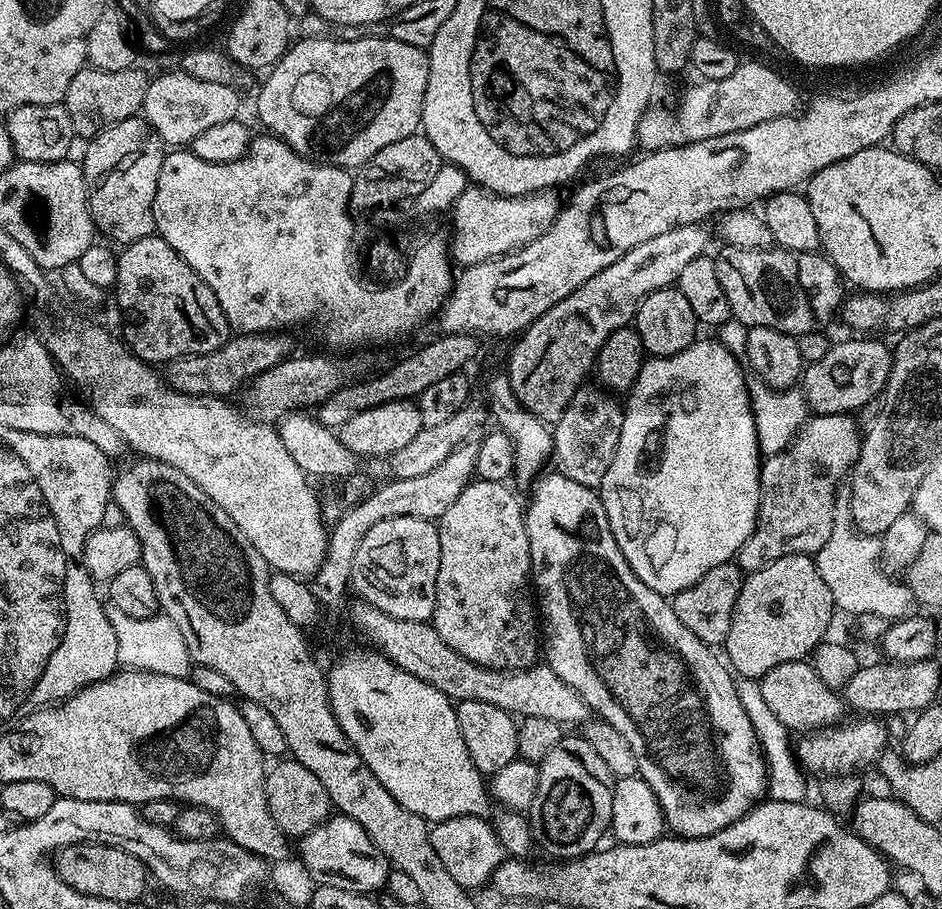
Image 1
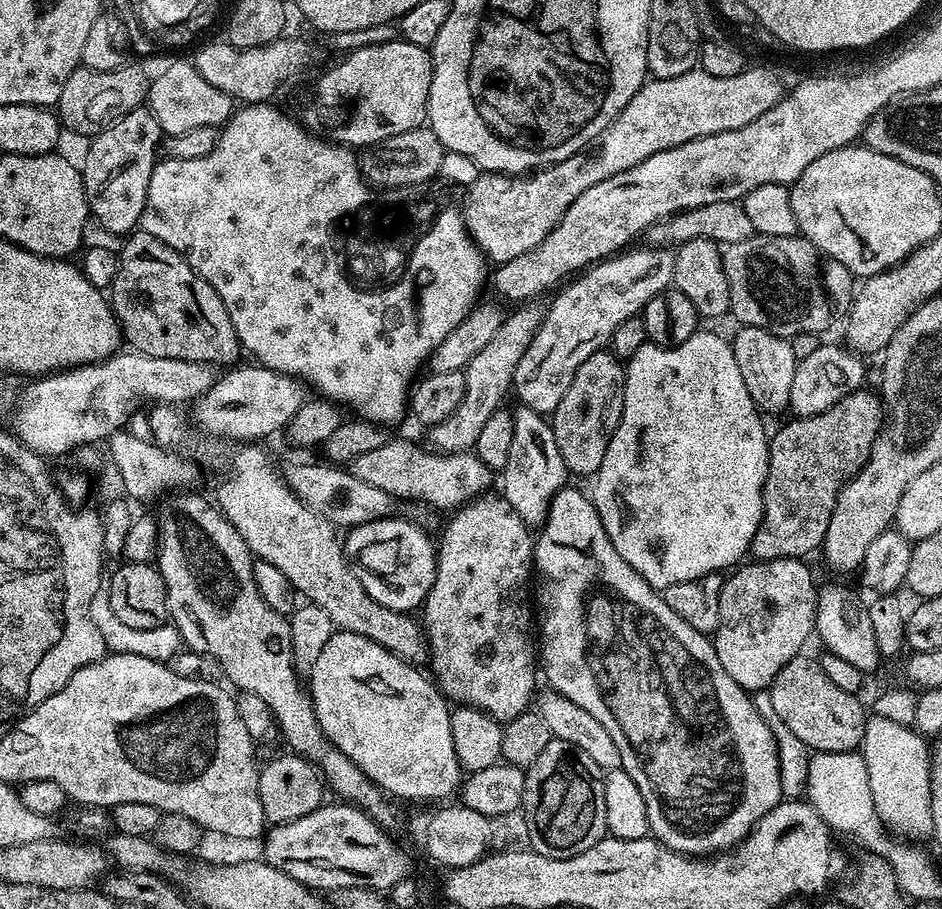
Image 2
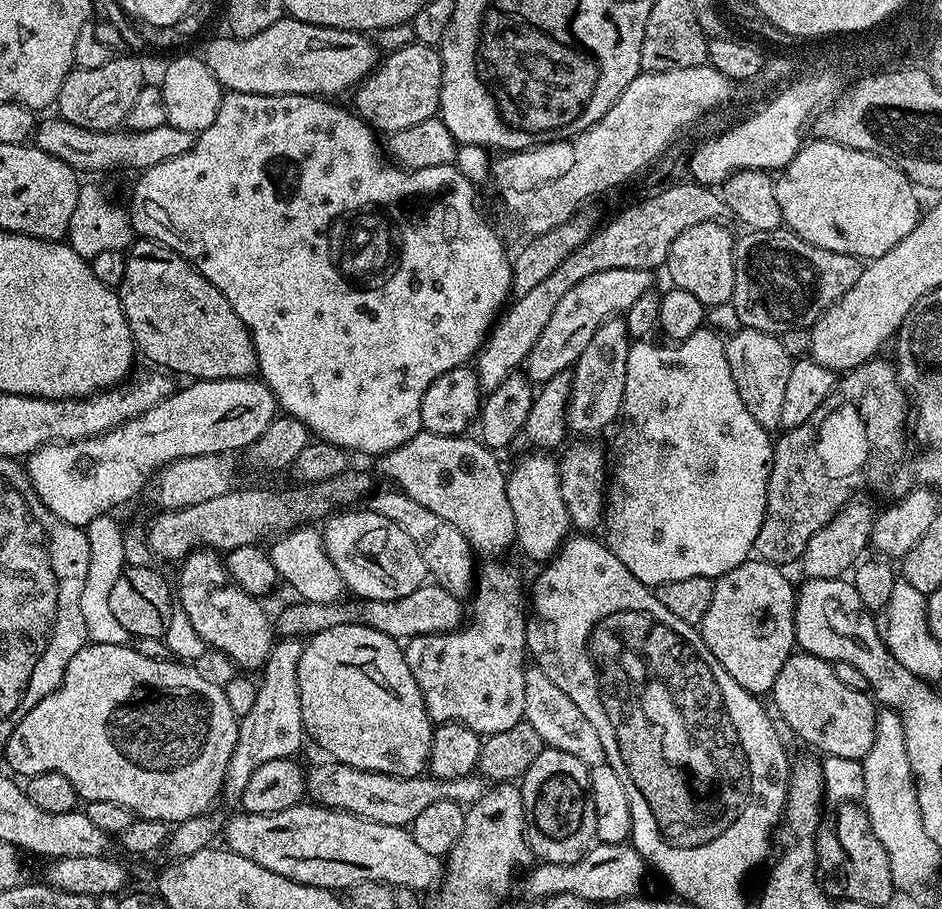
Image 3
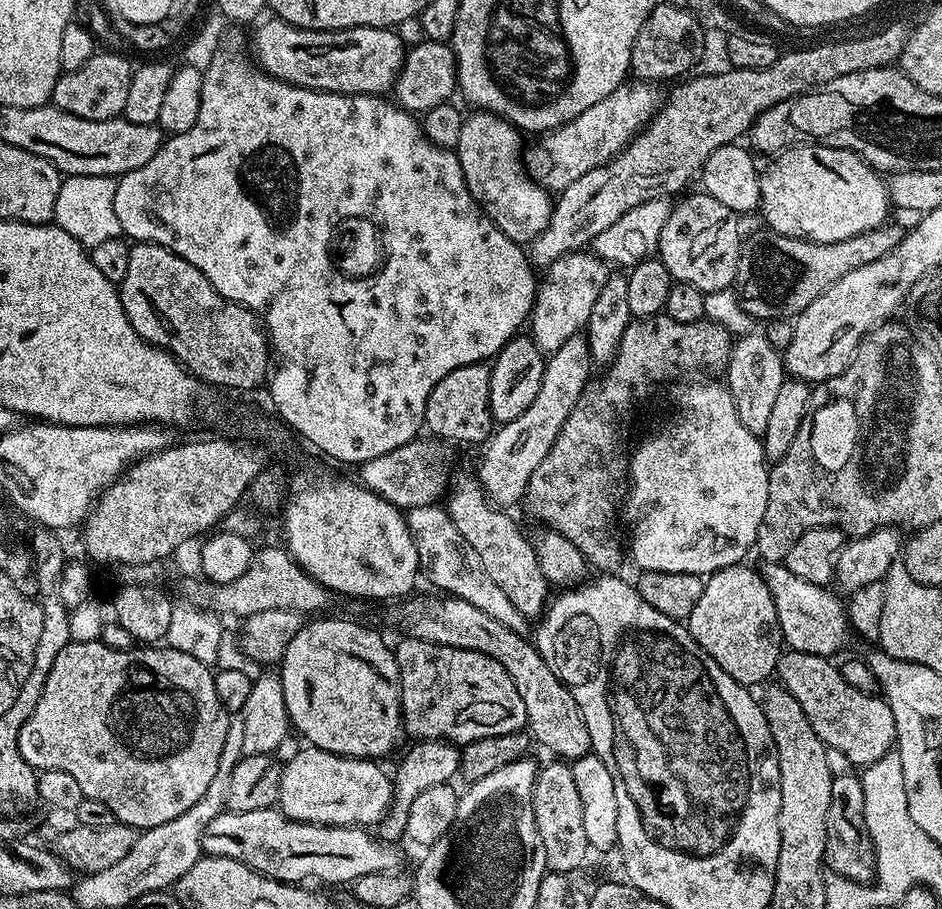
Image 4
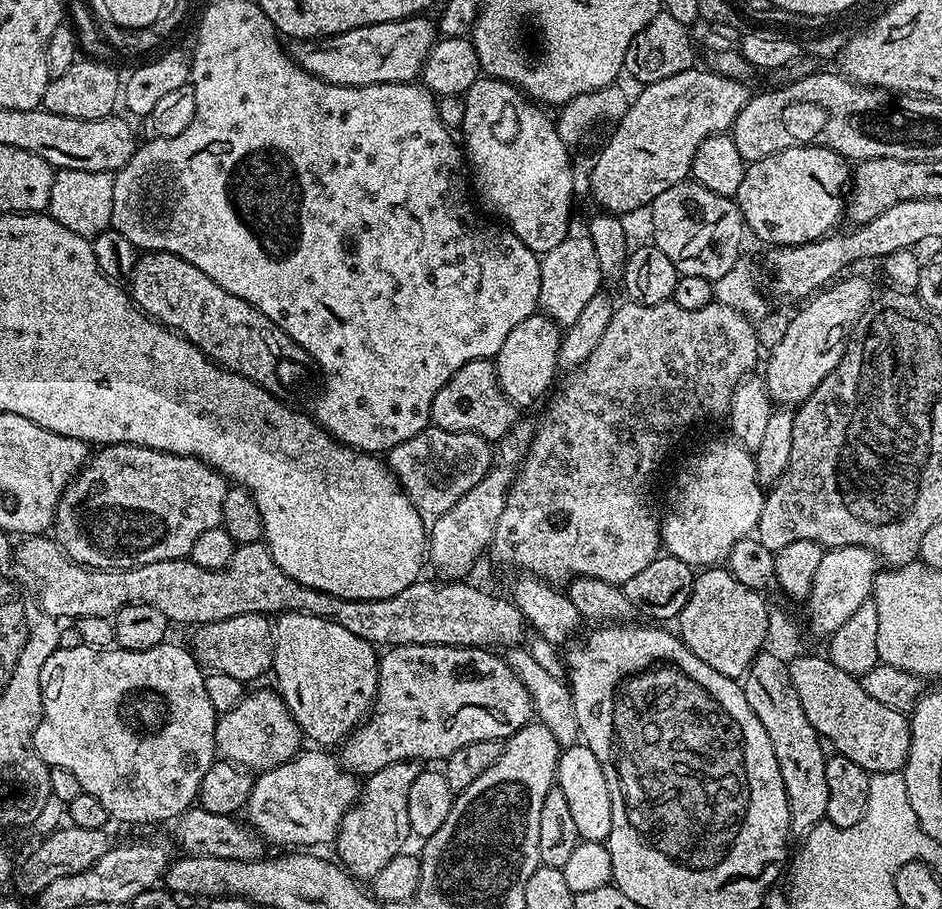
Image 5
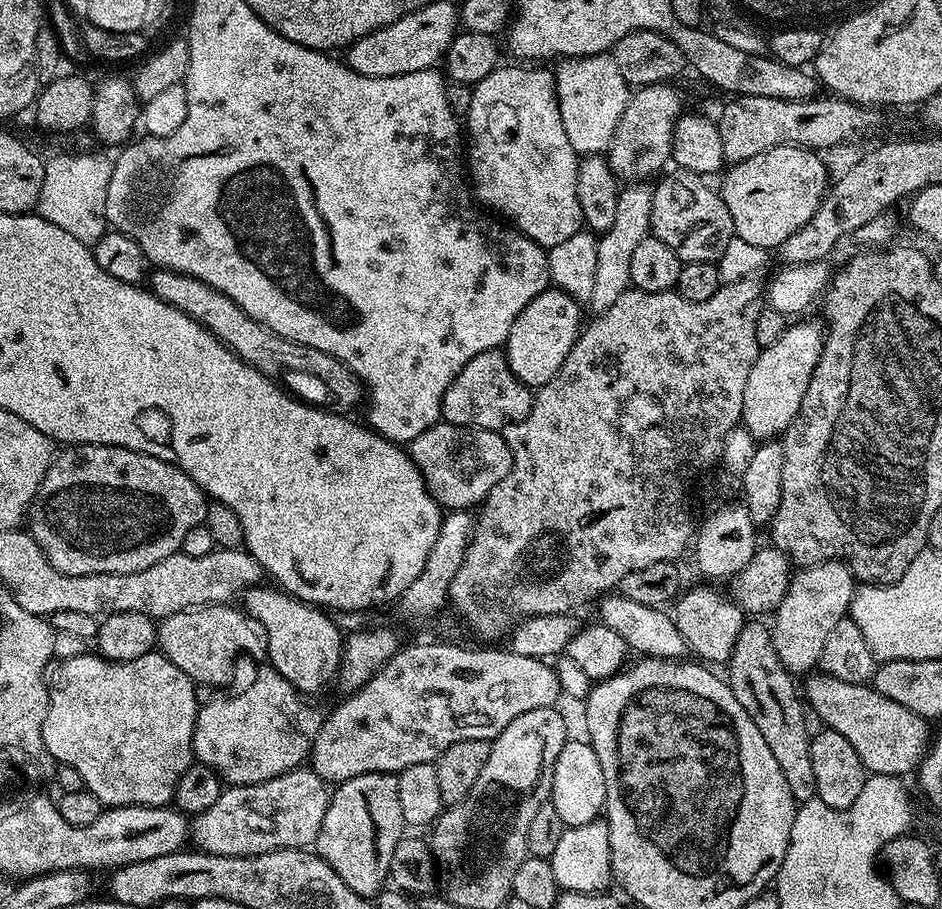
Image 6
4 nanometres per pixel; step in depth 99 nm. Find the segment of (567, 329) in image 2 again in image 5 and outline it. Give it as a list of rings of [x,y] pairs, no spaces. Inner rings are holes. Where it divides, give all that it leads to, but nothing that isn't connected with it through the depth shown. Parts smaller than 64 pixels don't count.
[[[569,234],[562,242],[558,242],[558,246],[554,246],[554,250],[543,253],[540,256],[540,273],[539,311],[561,326],[573,324],[578,314],[582,314],[586,302],[590,302],[590,298],[601,291],[598,254],[594,254],[594,242],[586,234]]]

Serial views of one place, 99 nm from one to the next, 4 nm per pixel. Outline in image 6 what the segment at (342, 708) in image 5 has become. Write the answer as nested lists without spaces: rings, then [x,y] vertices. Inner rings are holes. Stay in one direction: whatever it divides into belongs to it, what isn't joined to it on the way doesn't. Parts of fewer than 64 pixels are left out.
[[[279,587],[249,588],[242,597],[243,611],[266,626],[268,639],[267,663],[286,678],[305,697],[313,698],[328,683],[337,679],[342,657],[344,640],[336,621],[327,611],[305,604]]]

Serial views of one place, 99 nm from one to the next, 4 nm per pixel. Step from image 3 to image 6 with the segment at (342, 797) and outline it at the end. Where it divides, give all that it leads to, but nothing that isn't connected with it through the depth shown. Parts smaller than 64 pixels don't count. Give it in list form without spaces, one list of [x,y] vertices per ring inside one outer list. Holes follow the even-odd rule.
[[[311,767],[293,768],[278,778],[270,778],[257,784],[234,784],[221,791],[218,802],[210,810],[195,813],[190,824],[190,840],[199,851],[218,854],[221,858],[233,856],[257,856],[283,848],[303,848],[315,845],[318,830],[322,830],[322,818],[326,818],[326,806],[330,795],[329,785]]]

